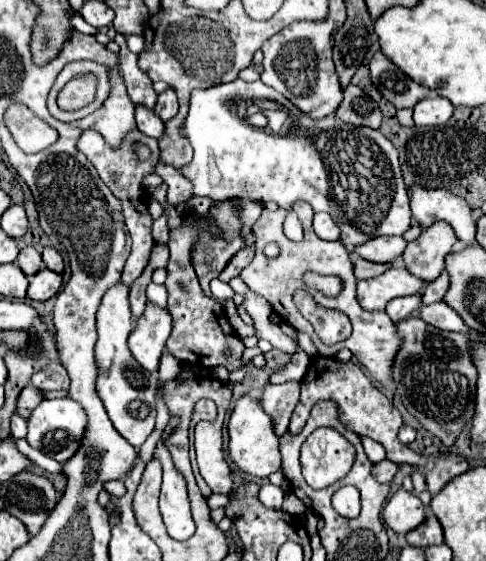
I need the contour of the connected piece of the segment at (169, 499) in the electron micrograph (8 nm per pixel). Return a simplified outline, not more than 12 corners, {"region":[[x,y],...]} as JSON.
{"region":[[170,418],[154,456],[162,464],[159,508],[173,538],[194,534],[188,488],[174,466],[164,438]]}

